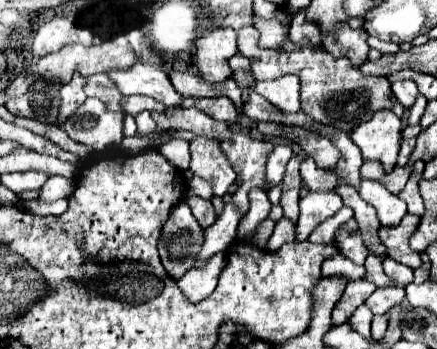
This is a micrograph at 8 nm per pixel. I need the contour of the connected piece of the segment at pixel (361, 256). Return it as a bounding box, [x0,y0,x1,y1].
[333,220,369,264]

